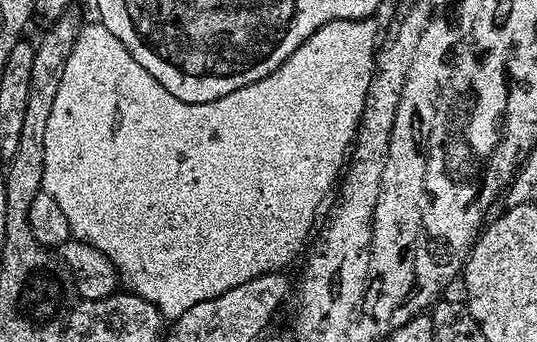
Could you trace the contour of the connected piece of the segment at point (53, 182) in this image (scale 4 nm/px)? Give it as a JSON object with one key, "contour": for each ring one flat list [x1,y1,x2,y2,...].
{"contour":[[375,18,330,21,322,25,322,29,313,33,305,43,298,45,298,49,294,49,294,53,290,53,290,57,282,61,282,65,278,65,274,73,262,77,262,81,254,81,242,89,234,89,234,93,226,93,205,103,178,101,174,93,166,93,166,89,162,89,162,85,158,85,158,81,154,81,154,77,150,77,150,73,146,73,146,69,142,69,142,65,138,65,134,57,130,57,126,45,122,45,122,41,118,41,118,37,110,33,110,29,106,29,99,21,85,22,66,61,66,69,62,69,62,85,58,85,58,97,54,97,50,121,46,121,42,190,50,193,54,201,58,201,62,213,66,213,66,221,70,221,73,236,94,245,94,249,104,253,116,266,117,276,122,280,123,286,125,283,128,286,125,288,131,289,158,308,165,320,179,319,192,305,198,305,198,301,210,301,226,293,226,289,234,289,234,285,242,285,259,275,279,272,300,250,305,250,312,222,316,219,316,210,327,197,328,190,332,186,333,190,341,178,370,89,378,50,376,22]]}

